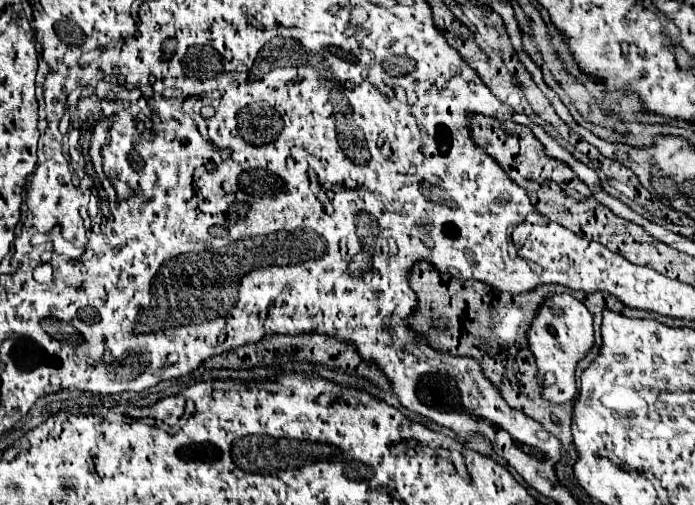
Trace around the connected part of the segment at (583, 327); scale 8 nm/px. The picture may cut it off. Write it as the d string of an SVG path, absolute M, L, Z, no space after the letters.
M551 294L543 300L543 304L537 308L535 318L529 326L527 332L527 340L529 340L529 350L535 358L537 364L537 372L553 372L557 382L555 386L541 386L541 398L549 400L553 404L565 404L571 400L571 396L575 396L577 388L575 388L575 364L585 356L585 352L593 346L593 318L589 314L589 310L571 294Z

